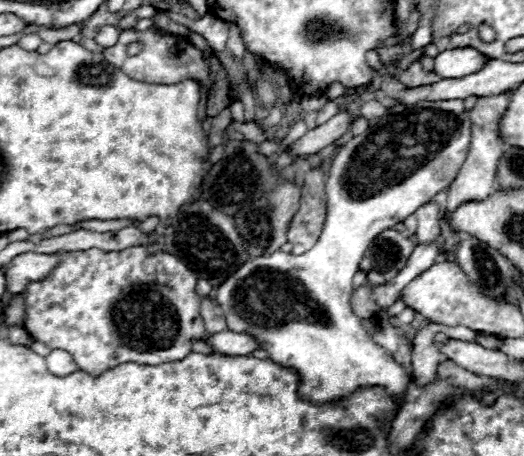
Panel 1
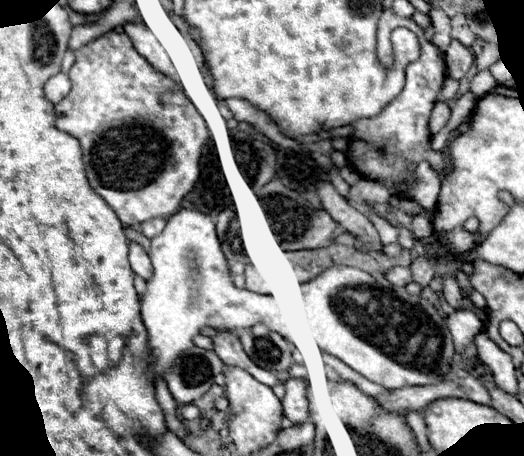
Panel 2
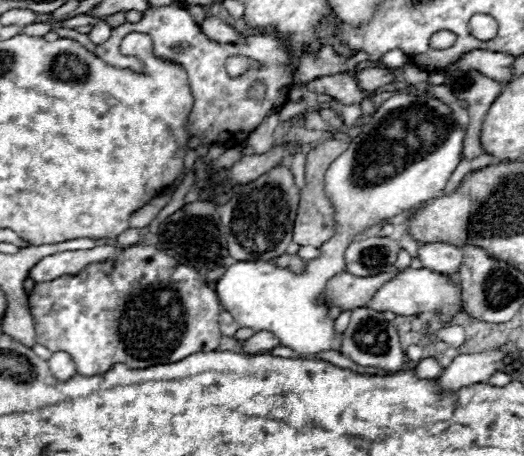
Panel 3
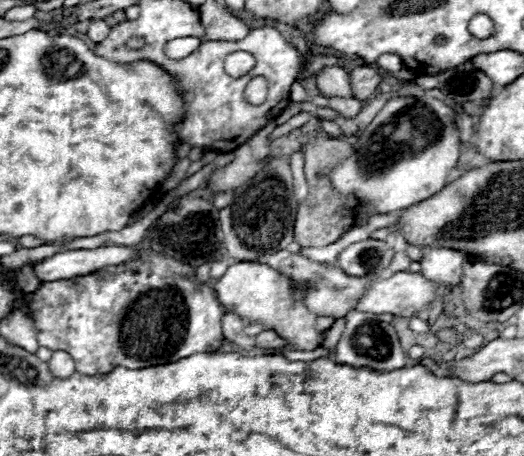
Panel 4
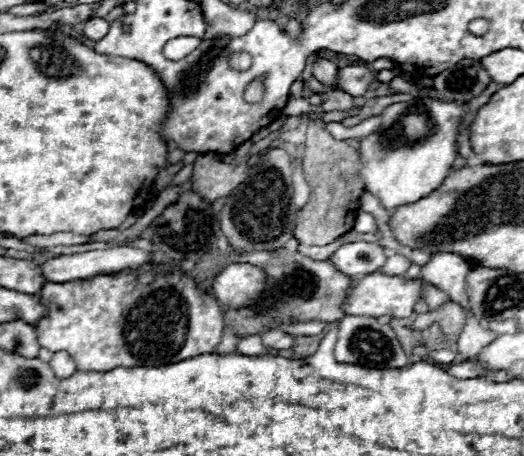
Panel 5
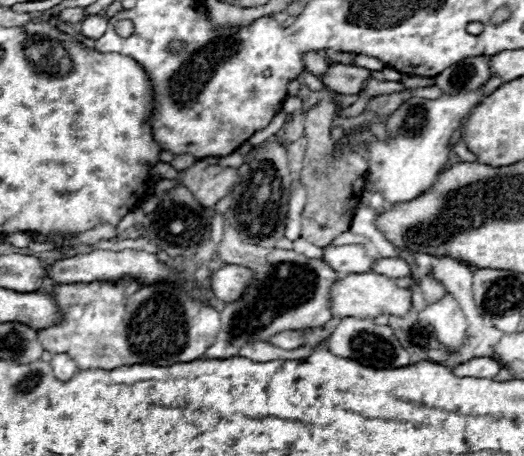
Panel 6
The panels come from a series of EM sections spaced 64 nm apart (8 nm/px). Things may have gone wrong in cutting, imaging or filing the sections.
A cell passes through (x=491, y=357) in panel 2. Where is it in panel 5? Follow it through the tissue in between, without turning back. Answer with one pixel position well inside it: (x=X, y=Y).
(x=505, y=65)

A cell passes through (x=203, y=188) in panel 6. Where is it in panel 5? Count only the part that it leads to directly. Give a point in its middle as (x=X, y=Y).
(x=212, y=180)

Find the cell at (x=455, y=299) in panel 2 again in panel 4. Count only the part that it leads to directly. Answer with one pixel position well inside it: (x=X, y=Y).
(x=364, y=81)

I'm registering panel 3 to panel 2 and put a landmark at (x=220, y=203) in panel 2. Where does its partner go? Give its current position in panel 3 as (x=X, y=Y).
(x=224, y=251)

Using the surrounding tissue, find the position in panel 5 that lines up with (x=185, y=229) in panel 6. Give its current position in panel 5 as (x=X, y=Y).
(x=185, y=229)

